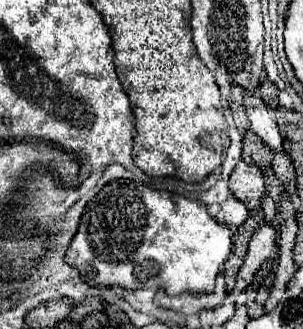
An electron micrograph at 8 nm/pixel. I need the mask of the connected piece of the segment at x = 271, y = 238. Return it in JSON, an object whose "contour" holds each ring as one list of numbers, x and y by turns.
{"contour":[[261,223,257,233,253,235,245,261,239,269,237,281,235,281,235,291,245,291,247,285,253,281,253,275,259,271,259,267,273,257,275,249,275,229,267,223]]}

